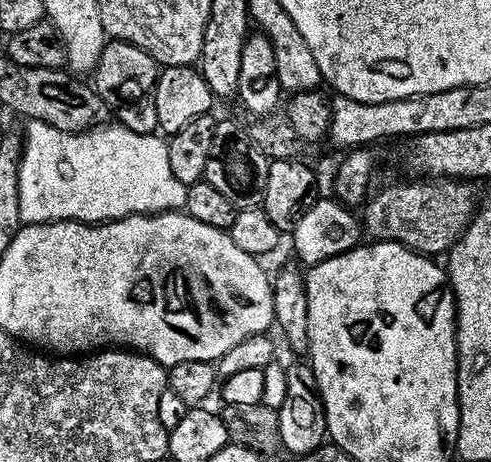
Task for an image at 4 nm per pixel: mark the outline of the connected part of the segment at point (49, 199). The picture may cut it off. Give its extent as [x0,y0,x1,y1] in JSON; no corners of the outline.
[18,122,188,224]

